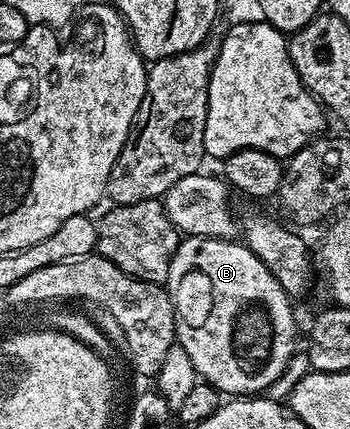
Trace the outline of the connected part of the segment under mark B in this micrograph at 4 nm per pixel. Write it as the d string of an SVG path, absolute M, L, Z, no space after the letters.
M182 237L177 243L177 251L169 265L167 289L169 299L173 302L175 332L177 333L176 345L181 346L183 352L187 352L187 360L191 360L193 373L202 383L209 383L225 396L257 396L262 392L268 391L269 386L279 380L295 353L295 347L293 347L293 310L289 307L291 299L288 294L283 292L279 280L275 280L275 276L271 276L271 272L267 272L265 265L249 251L248 246L240 241L226 240L224 238Z

